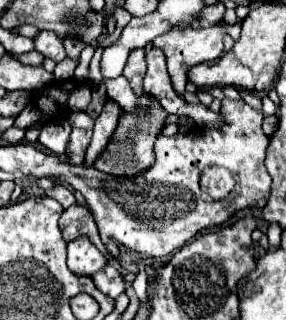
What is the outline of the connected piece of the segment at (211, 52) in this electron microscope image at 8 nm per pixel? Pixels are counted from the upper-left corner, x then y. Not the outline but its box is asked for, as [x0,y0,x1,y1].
[153,21,225,93]

